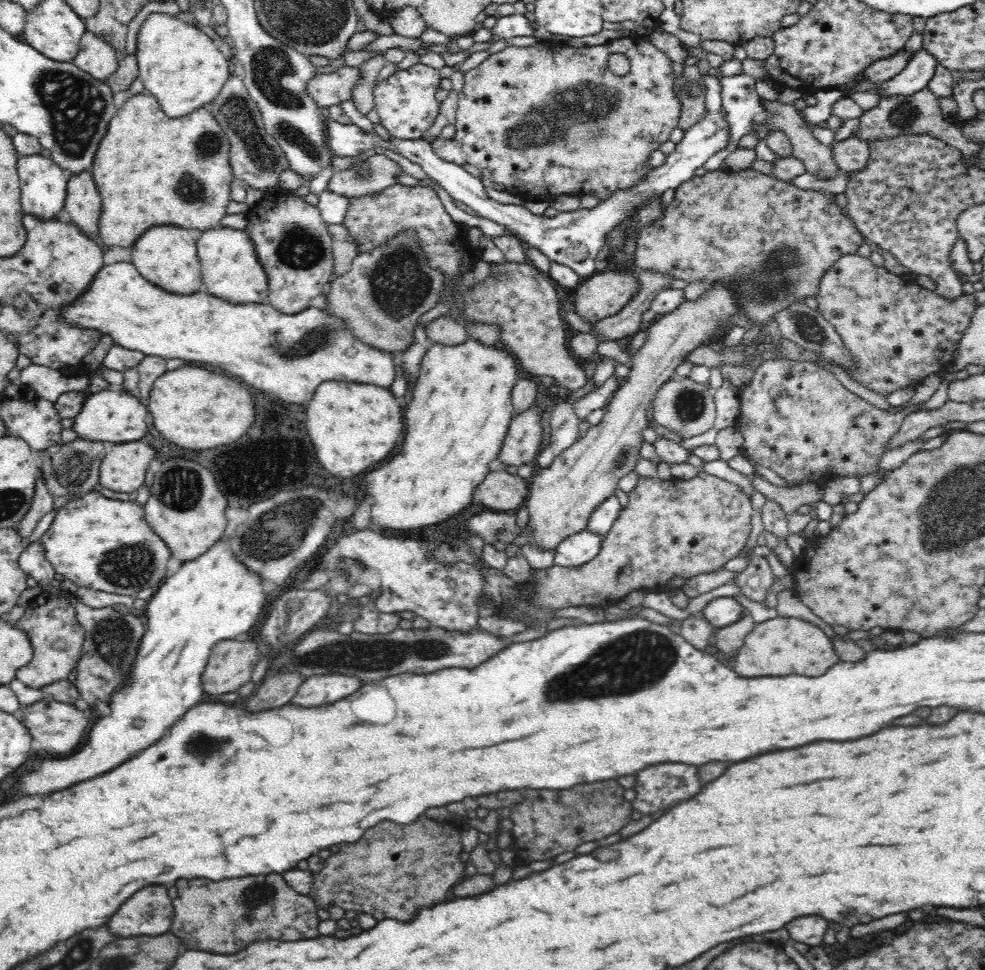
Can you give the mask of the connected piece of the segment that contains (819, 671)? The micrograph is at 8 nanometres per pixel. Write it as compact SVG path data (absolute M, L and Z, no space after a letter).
M777 617L755 624L754 629L744 638L744 646L740 648L736 657L728 659L734 670L744 678L758 678L758 676L822 676L828 668L840 662L834 652L832 640L814 626L812 622L798 618Z

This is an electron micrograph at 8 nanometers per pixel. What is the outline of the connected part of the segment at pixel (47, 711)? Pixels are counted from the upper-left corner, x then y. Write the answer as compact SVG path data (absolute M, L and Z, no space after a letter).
M48 697L32 704L29 704L26 708L22 707L22 720L24 724L32 730L32 736L34 740L40 744L40 749L46 750L46 752L52 752L52 754L60 754L58 758L70 755L70 752L74 752L83 743L82 734L88 726L88 718L84 715L84 712L75 705L69 703L59 702Z

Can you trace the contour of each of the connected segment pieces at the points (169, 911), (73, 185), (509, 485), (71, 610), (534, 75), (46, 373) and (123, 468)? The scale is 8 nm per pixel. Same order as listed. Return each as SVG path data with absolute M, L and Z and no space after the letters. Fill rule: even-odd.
M146 886L132 896L116 914L107 928L118 938L138 935L158 936L170 932L174 918L173 900L164 886Z
M92 172L74 175L67 183L65 210L70 214L72 224L86 236L98 238L98 220L102 210L102 200L96 190Z
M505 470L489 471L472 494L473 498L495 511L519 509L528 495L528 480Z
M40 593L24 616L16 622L16 628L26 632L33 649L32 661L15 672L16 679L35 689L68 679L83 656L85 638L84 628L77 620L75 606L70 600L65 600L56 593Z
M622 37L614 39L604 45L590 47L569 47L569 46L545 46L543 42L537 42L529 47L518 47L508 45L502 51L490 54L482 64L464 73L465 83L458 95L456 113L456 136L452 140L442 138L434 139L430 143L433 152L446 160L458 165L472 165L478 168L486 179L500 184L508 191L513 191L524 200L544 200L546 196L562 196L572 194L581 197L589 192L596 192L599 200L611 196L614 190L632 189L639 184L653 169L647 164L650 155L660 149L660 145L667 142L672 131L679 127L682 105L674 91L674 70L673 60L662 50L656 48L646 38ZM618 53L624 54L630 61L630 72L624 76L616 76L608 68L608 56Z
M31 363L18 372L20 380L37 392L38 397L55 403L57 398L68 391L82 391L91 384L89 376L66 377L57 370Z
M146 440L108 445L99 466L99 483L120 494L138 490L144 484L146 469L155 454L154 447Z

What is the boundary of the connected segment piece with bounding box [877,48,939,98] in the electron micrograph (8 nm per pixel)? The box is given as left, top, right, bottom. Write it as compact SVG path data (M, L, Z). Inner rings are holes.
M922 48L916 51L902 72L898 72L894 78L877 86L880 98L888 95L910 96L910 94L922 90L928 86L938 65L936 57L930 55L926 49Z

